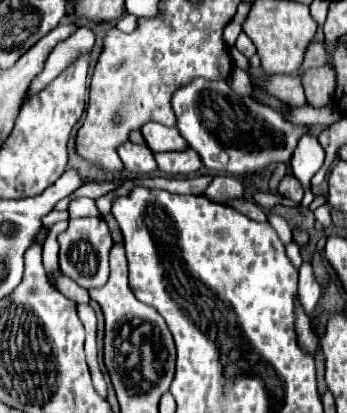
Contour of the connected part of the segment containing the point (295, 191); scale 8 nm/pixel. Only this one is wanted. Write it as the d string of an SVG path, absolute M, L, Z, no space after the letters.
M287 171L287 177L279 183L279 193L281 193L283 197L295 201L295 203L301 203L301 199L303 199L303 187L301 187L301 183L293 177L291 171Z

